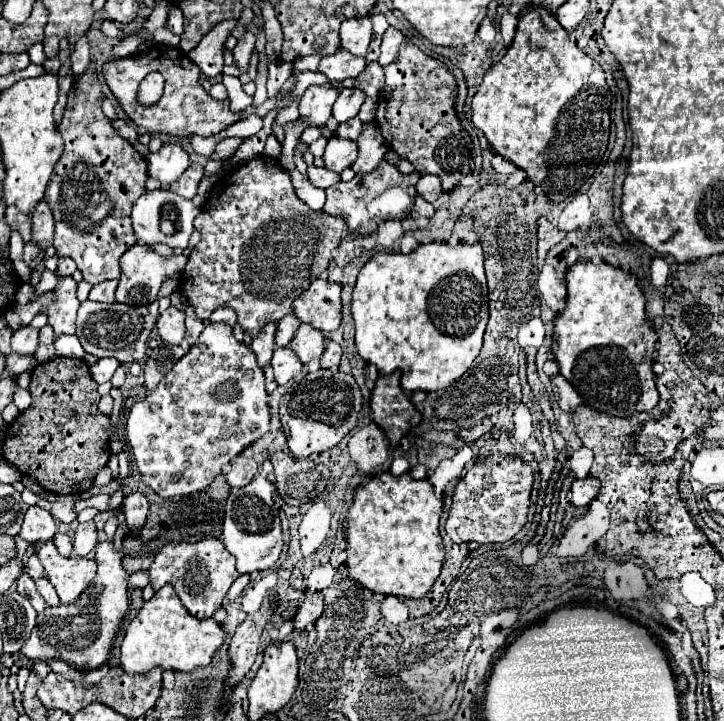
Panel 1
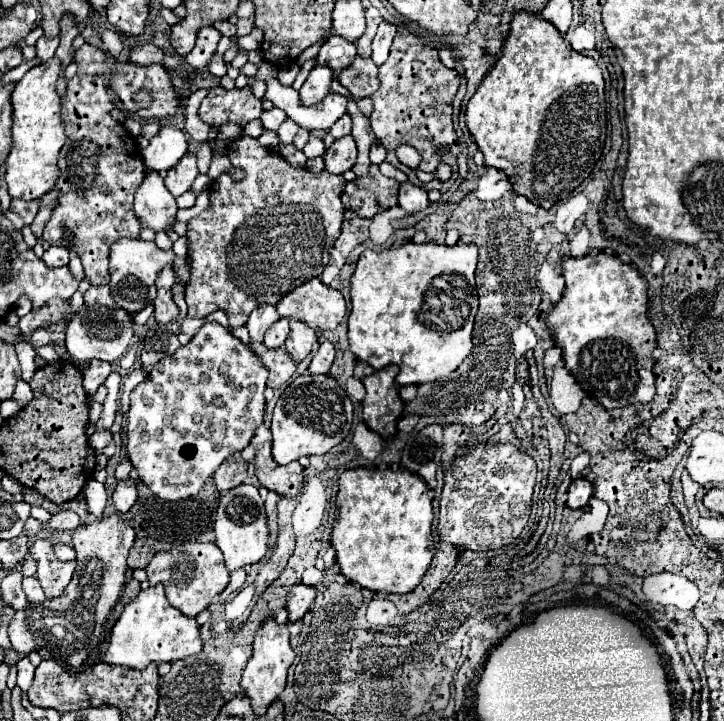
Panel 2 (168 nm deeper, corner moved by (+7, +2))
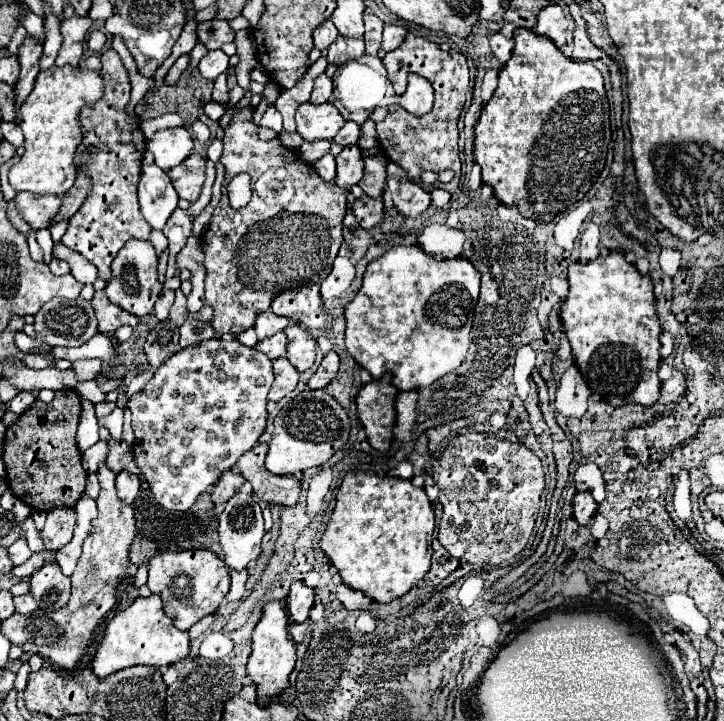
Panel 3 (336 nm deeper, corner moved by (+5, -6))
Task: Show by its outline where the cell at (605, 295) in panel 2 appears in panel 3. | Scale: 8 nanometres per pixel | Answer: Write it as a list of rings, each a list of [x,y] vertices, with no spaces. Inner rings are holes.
[[[610,252],[608,256],[598,256],[596,260],[582,264],[574,262],[568,266],[568,282],[570,292],[562,302],[560,318],[564,332],[570,340],[574,362],[582,372],[586,384],[592,392],[600,394],[612,406],[622,404],[642,404],[654,406],[660,398],[660,380],[658,380],[658,364],[660,364],[660,324],[656,318],[656,300],[652,292],[650,276],[640,276],[638,270],[626,262],[622,252]]]

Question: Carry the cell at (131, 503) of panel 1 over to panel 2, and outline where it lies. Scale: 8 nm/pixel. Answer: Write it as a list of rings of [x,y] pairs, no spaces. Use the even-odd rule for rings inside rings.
[[[124,478],[116,484],[116,490],[112,494],[112,500],[114,500],[114,506],[118,512],[126,514],[130,510],[130,506],[136,502],[138,498],[138,492],[136,492],[136,484],[130,480],[130,478]]]

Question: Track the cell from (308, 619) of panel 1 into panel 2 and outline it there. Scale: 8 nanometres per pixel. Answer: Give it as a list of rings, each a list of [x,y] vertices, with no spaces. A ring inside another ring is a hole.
[[[294,584],[292,590],[288,592],[288,612],[290,612],[290,622],[296,622],[300,620],[312,606],[314,602],[314,596],[316,596],[316,588],[312,586],[304,586],[304,584]]]

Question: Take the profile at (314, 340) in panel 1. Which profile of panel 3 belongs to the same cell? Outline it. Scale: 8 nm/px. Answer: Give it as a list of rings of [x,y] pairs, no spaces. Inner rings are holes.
[[[290,324],[284,332],[288,336],[286,358],[292,362],[292,366],[298,372],[308,370],[316,358],[316,340],[312,338],[312,334],[306,328],[302,328],[298,324]]]

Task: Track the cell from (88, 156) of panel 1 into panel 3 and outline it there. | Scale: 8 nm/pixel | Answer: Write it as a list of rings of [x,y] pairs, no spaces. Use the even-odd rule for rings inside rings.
[[[106,50],[102,56],[102,78],[104,78],[104,96],[94,102],[94,104],[86,104],[86,108],[82,108],[80,112],[80,128],[82,128],[82,144],[76,148],[76,170],[78,172],[86,172],[86,176],[90,176],[92,180],[92,192],[90,196],[86,196],[82,210],[78,210],[70,220],[68,220],[68,230],[62,236],[62,244],[80,252],[86,260],[90,260],[96,268],[98,268],[98,278],[108,282],[110,280],[110,264],[116,258],[118,250],[132,238],[140,238],[140,240],[148,240],[150,236],[150,226],[146,224],[146,220],[142,218],[140,210],[138,210],[138,196],[136,196],[136,186],[140,180],[140,172],[142,172],[142,154],[146,150],[146,142],[144,136],[138,128],[138,124],[126,116],[126,104],[130,100],[130,80],[128,80],[128,72],[120,60],[120,56],[116,54],[116,50]]]

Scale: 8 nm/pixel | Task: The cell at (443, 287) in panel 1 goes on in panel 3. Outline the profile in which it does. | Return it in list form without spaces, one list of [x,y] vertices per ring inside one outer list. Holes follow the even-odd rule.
[[[394,246],[368,264],[362,288],[344,308],[346,348],[352,358],[374,378],[390,372],[398,390],[418,390],[430,386],[440,376],[456,370],[466,358],[470,342],[464,340],[468,340],[472,330],[478,288],[480,272],[472,270],[472,264],[466,258],[436,260],[424,254],[418,246]]]

